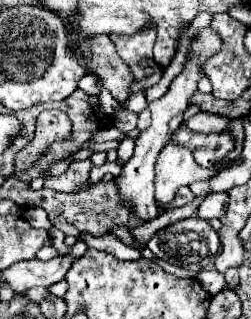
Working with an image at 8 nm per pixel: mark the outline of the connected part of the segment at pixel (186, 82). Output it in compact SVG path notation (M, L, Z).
M210 27L202 29L198 39L192 43L192 51L194 51L194 59L184 67L184 71L172 81L168 93L152 103L148 103L148 109L152 113L152 125L140 133L140 137L136 139L136 149L132 159L122 167L122 173L116 177L116 187L120 193L122 203L128 205L130 215L140 217L142 221L152 221L158 215L156 209L156 201L154 201L154 167L156 167L156 155L160 155L160 151L164 149L164 145L170 141L172 133L180 127L182 123L182 115L190 105L190 97L196 91L196 83L198 83L198 73L202 71L202 63L206 57L210 57L212 53L216 53L220 49L220 39L216 35L216 31L212 31Z

